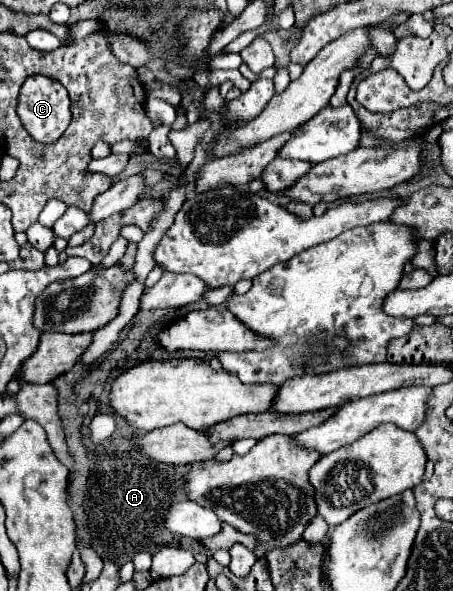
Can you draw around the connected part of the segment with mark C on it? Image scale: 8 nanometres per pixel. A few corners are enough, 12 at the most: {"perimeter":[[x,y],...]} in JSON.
{"perimeter":[[45,75],[21,87],[29,135],[53,143],[71,119],[67,89]]}

